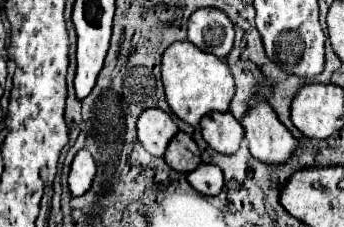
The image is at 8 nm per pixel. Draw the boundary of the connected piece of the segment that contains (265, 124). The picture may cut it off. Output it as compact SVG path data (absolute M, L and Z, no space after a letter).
M251 99L251 109L241 121L245 129L245 139L249 143L251 155L267 165L285 165L301 149L301 141L289 133L289 129L275 117L275 111L259 101Z

